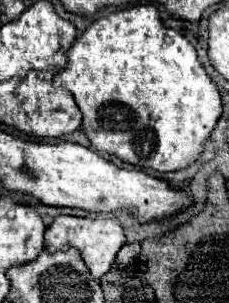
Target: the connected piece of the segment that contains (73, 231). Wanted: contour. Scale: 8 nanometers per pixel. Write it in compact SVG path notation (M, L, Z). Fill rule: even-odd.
M56 216L52 226L46 230L46 248L50 252L56 250L68 250L68 248L78 248L82 254L82 260L86 262L88 270L92 272L92 278L102 278L110 266L116 260L118 250L126 244L126 234L118 218L80 218L80 216Z

